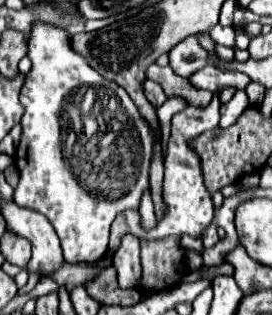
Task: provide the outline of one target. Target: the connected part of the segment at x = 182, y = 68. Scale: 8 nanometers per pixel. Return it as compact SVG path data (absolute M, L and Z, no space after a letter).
M191 35L169 51L169 59L171 59L169 65L177 75L191 77L195 71L209 63L209 53L199 45L197 37Z

